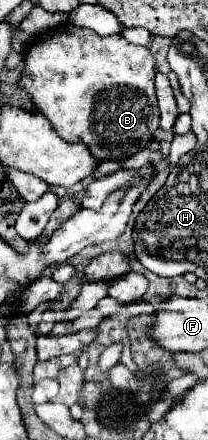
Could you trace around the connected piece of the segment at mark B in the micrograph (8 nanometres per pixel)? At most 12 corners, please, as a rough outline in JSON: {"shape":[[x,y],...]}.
{"shape":[[51,31],[21,87],[97,159],[159,127],[155,59],[123,35]]}

